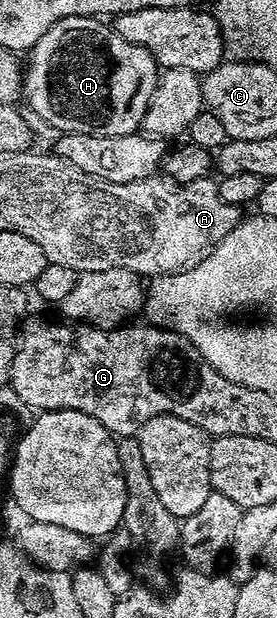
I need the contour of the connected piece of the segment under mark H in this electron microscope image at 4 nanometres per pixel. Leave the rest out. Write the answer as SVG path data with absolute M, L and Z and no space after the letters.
M96 16L92 17L71 17L63 21L56 21L53 26L46 31L46 33L39 39L39 43L35 43L33 45L33 48L28 50L27 58L29 57L29 65L28 61L27 64L24 66L23 69L23 97L24 100L29 100L29 106L28 108L34 113L35 115L39 115L46 121L47 123L51 123L57 130L59 130L61 133L86 133L87 135L99 135L100 137L114 137L115 135L127 135L128 133L135 133L138 132L142 128L143 122L145 120L145 112L147 111L147 107L151 103L151 95L155 91L155 87L157 86L157 78L159 76L159 66L155 58L152 57L152 55L143 48L142 46L137 46L135 43L128 42L127 39L122 37L121 34L117 34L114 26L112 24L107 23L107 25L104 25L104 20L98 19Z

